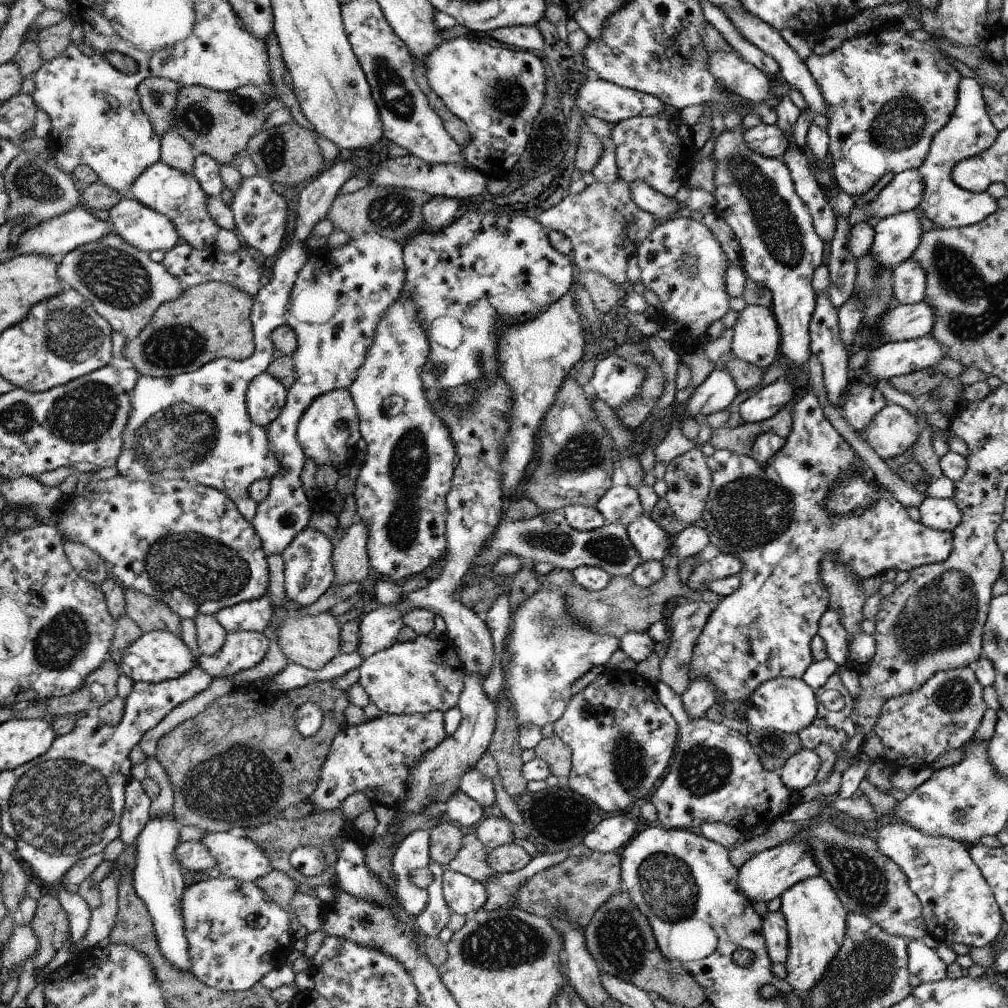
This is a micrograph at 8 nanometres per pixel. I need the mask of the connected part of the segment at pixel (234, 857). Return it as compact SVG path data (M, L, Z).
M207 832L199 841L210 850L224 877L253 882L272 870L262 849L241 832Z

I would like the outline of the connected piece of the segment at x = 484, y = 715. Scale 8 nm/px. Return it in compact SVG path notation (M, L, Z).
M468 672L466 687L460 695L459 703L462 713L461 723L456 732L447 735L442 743L438 744L435 750L428 752L424 758L411 768L410 783L407 784L407 796L400 803L396 812L405 815L420 814L424 812L424 806L439 803L442 806L449 797L454 796L460 791L459 784L465 772L474 769L476 764L487 754L490 739L495 729L497 719L497 709L492 704L482 688L484 677Z

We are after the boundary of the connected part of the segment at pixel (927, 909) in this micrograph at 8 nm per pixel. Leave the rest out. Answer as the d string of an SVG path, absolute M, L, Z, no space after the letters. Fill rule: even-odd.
M883 821L872 830L877 847L884 856L892 859L907 876L909 887L920 899L922 914L927 926L927 934L943 943L966 944L966 946L982 948L992 945L1002 930L1004 920L999 904L996 902L992 889L981 870L974 864L969 847L962 841L944 835L929 835L903 822Z

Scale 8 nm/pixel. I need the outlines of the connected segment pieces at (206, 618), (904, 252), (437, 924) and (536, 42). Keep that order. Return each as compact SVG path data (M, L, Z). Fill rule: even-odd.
M200 614L194 618L197 630L199 653L215 655L224 644L227 630L216 620L215 615Z
M914 211L898 213L880 219L872 225L875 235L868 252L875 257L876 261L879 261L880 265L887 265L888 268L892 269L901 262L910 259L912 253L918 248L924 232L920 228L919 219Z
M430 861L428 869L432 872L434 882L427 888L430 900L426 908L416 917L419 929L426 936L438 937L438 933L450 922L453 912L443 895L444 869L440 864Z
M502 27L496 31L488 33L494 40L500 40L502 44L506 43L510 48L520 48L521 51L537 52L540 54L542 48L545 47L545 38L537 28L531 27Z

